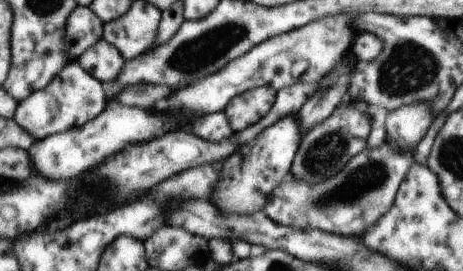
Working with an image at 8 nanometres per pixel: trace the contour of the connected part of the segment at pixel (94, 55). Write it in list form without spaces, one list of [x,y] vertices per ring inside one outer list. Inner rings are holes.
[[[101,38],[78,57],[78,63],[91,77],[101,82],[105,94],[109,93],[115,77],[120,75],[125,60],[113,44]]]

